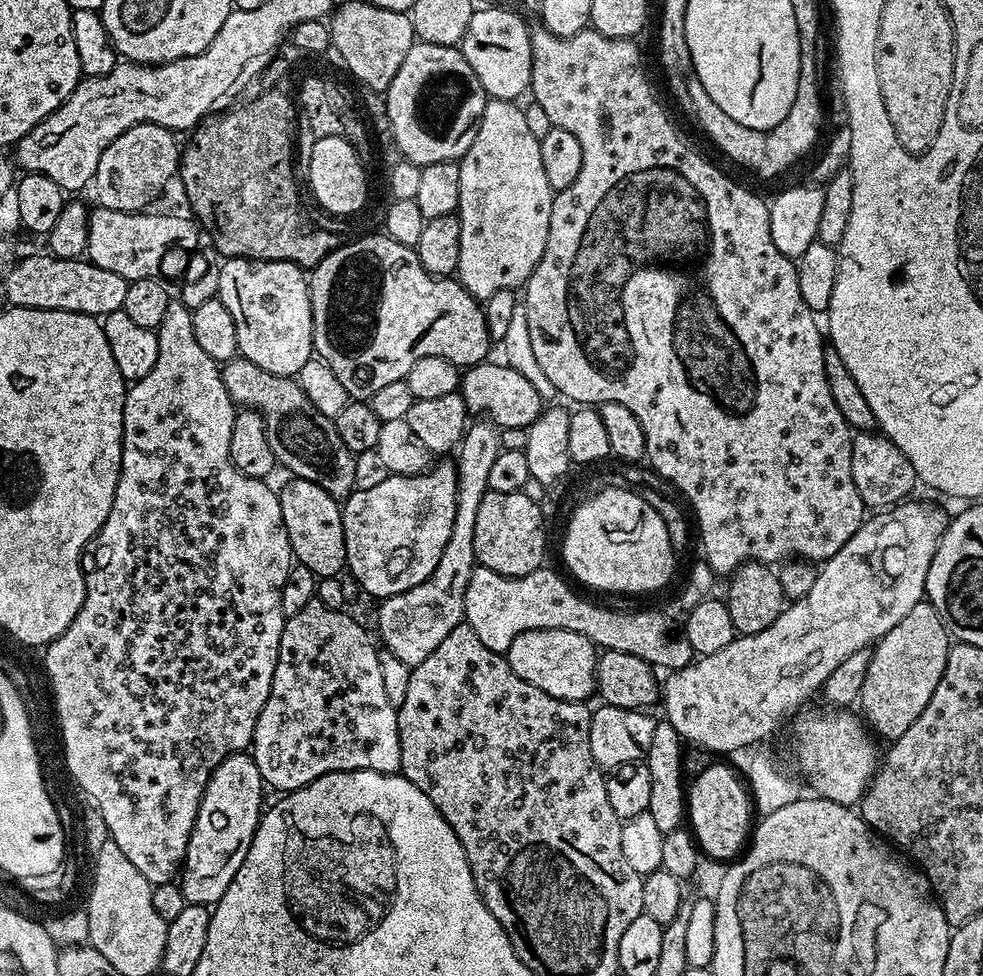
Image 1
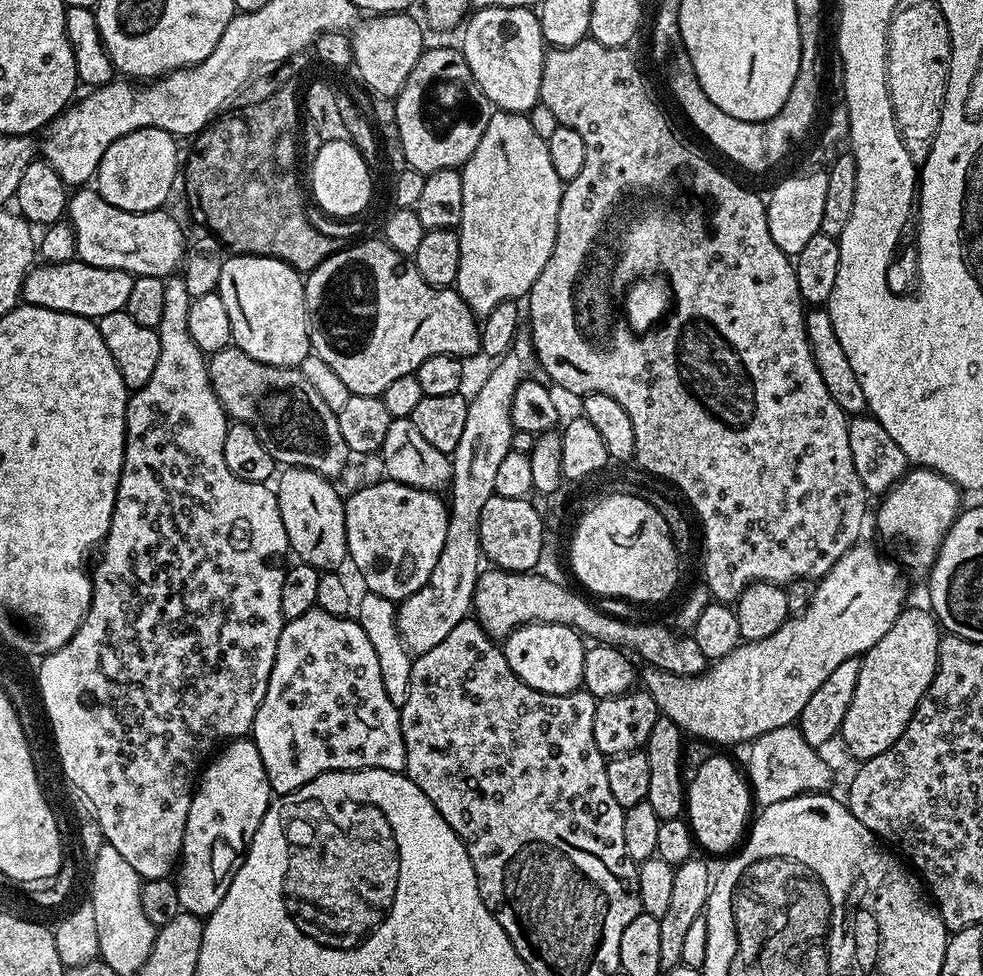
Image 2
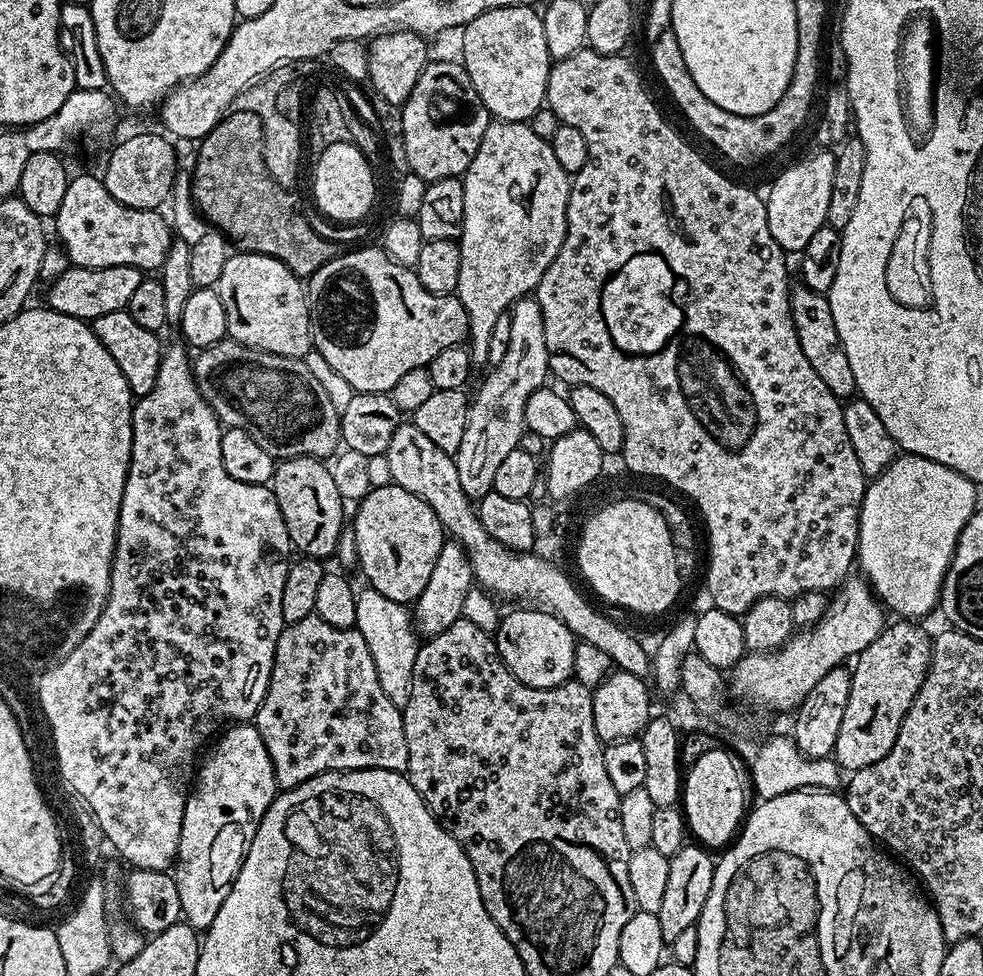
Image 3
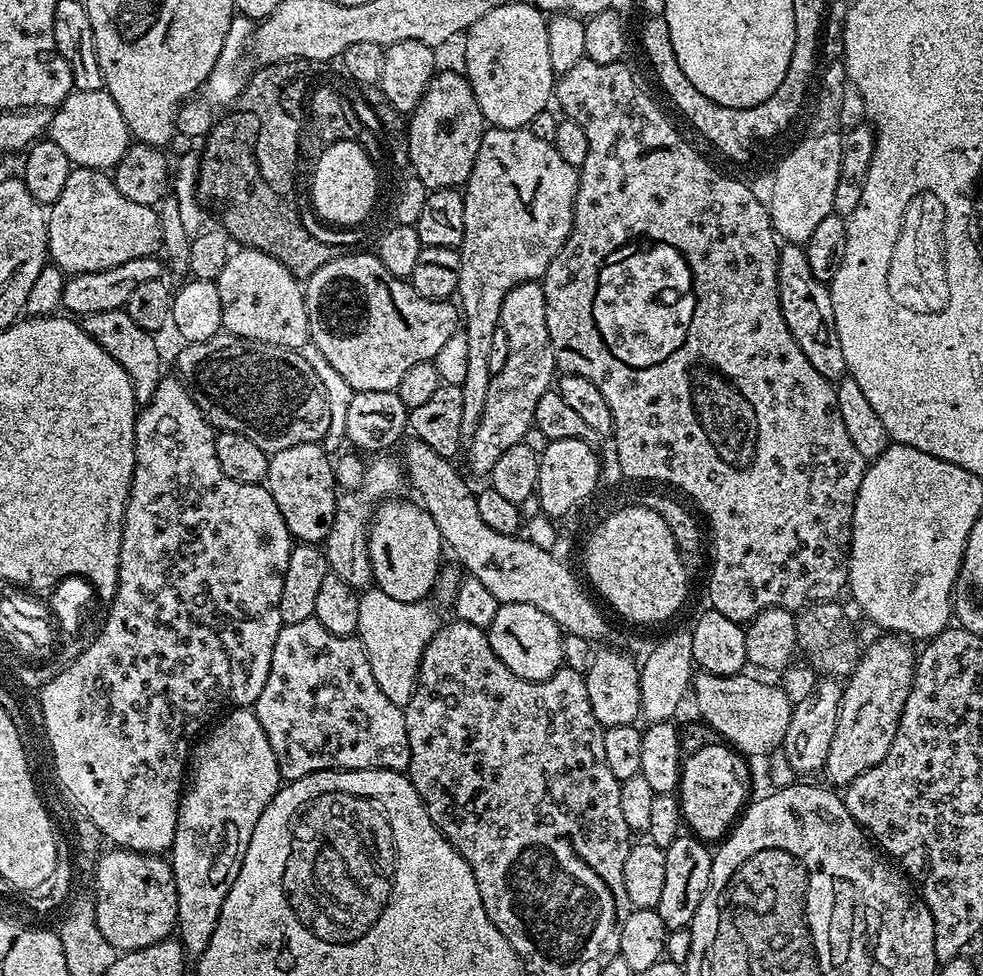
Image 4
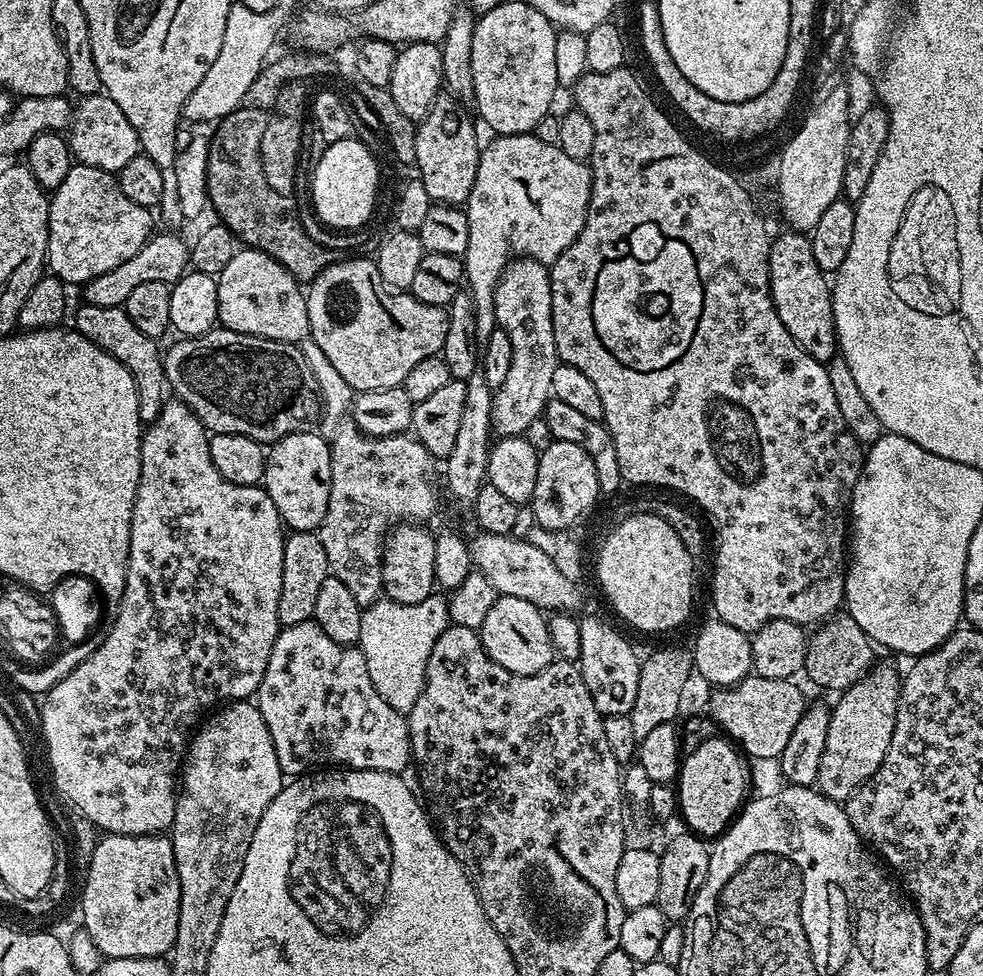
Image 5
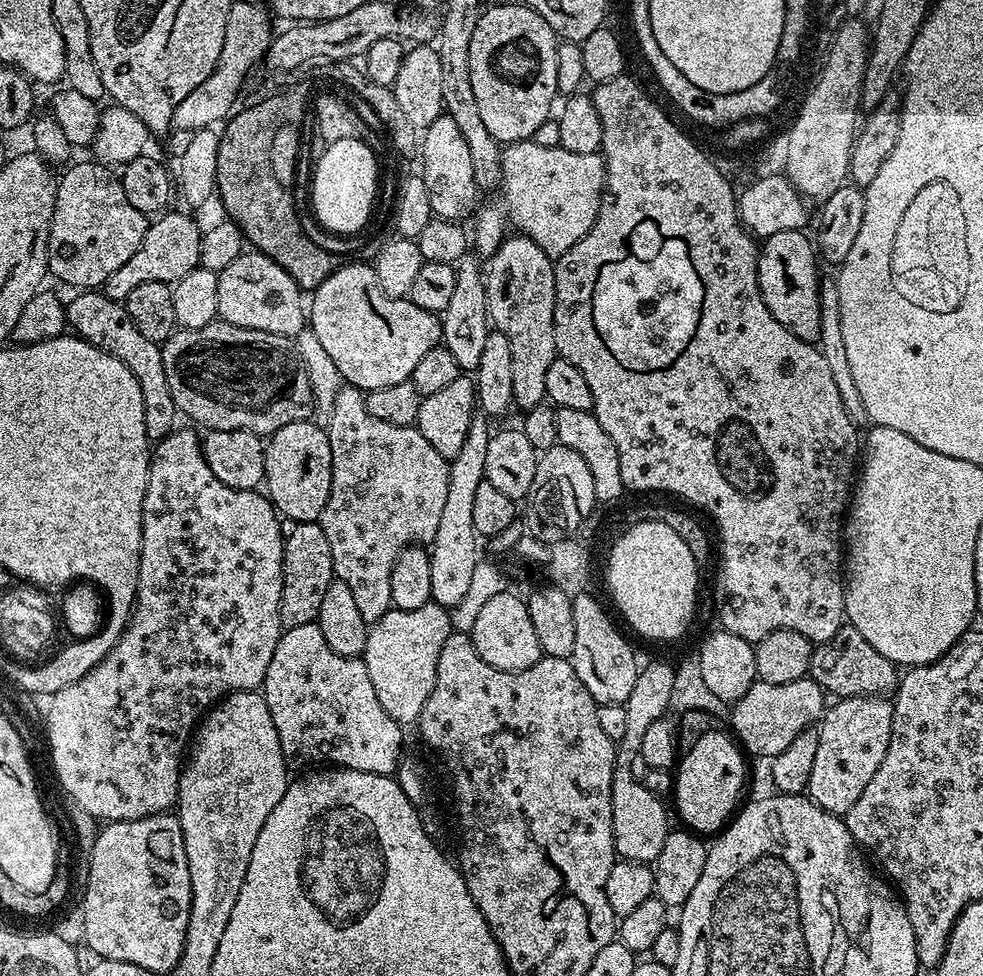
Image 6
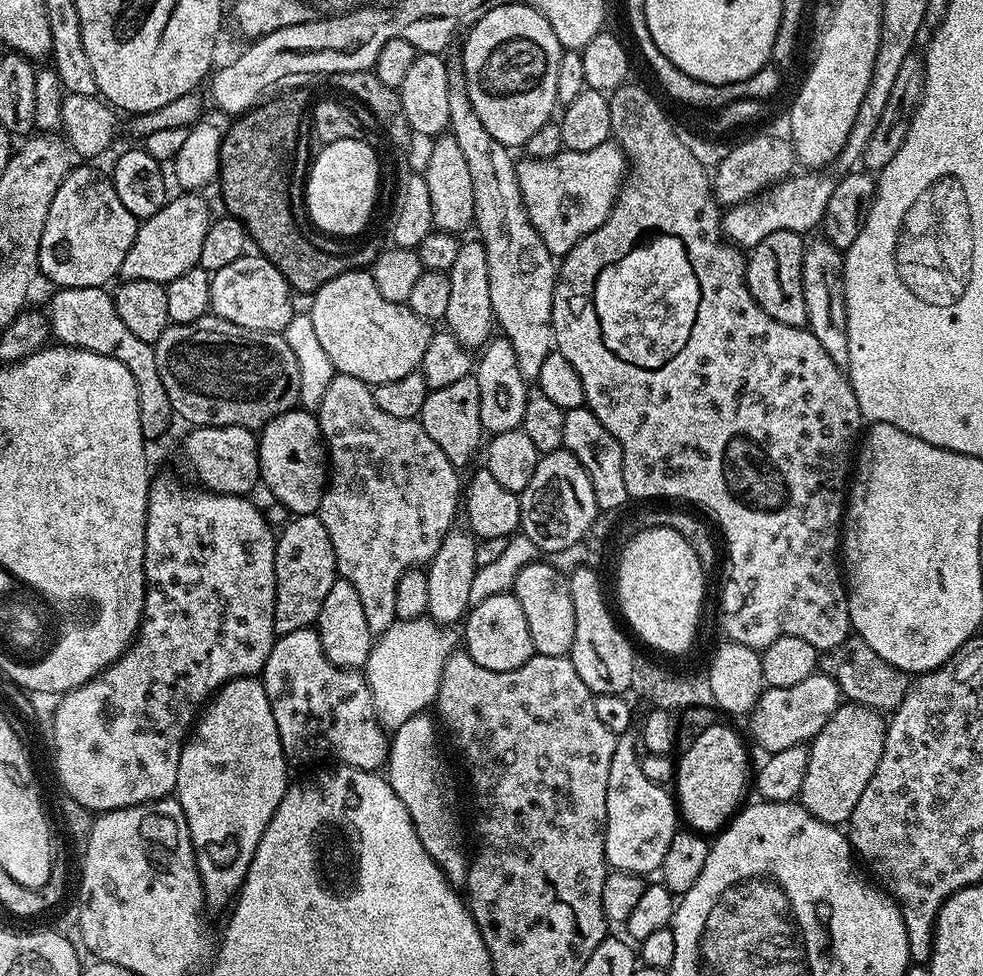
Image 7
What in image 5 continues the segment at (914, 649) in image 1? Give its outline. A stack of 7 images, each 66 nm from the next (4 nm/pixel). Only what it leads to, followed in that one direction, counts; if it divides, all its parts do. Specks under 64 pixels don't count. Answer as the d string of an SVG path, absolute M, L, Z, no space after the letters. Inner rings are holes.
M877 663L857 684L839 693L837 700L840 701L831 709L826 750L822 750L822 766L818 766L815 782L815 787L826 798L847 802L872 778L878 766L882 766L894 734L901 679L899 671L896 673L890 665Z

